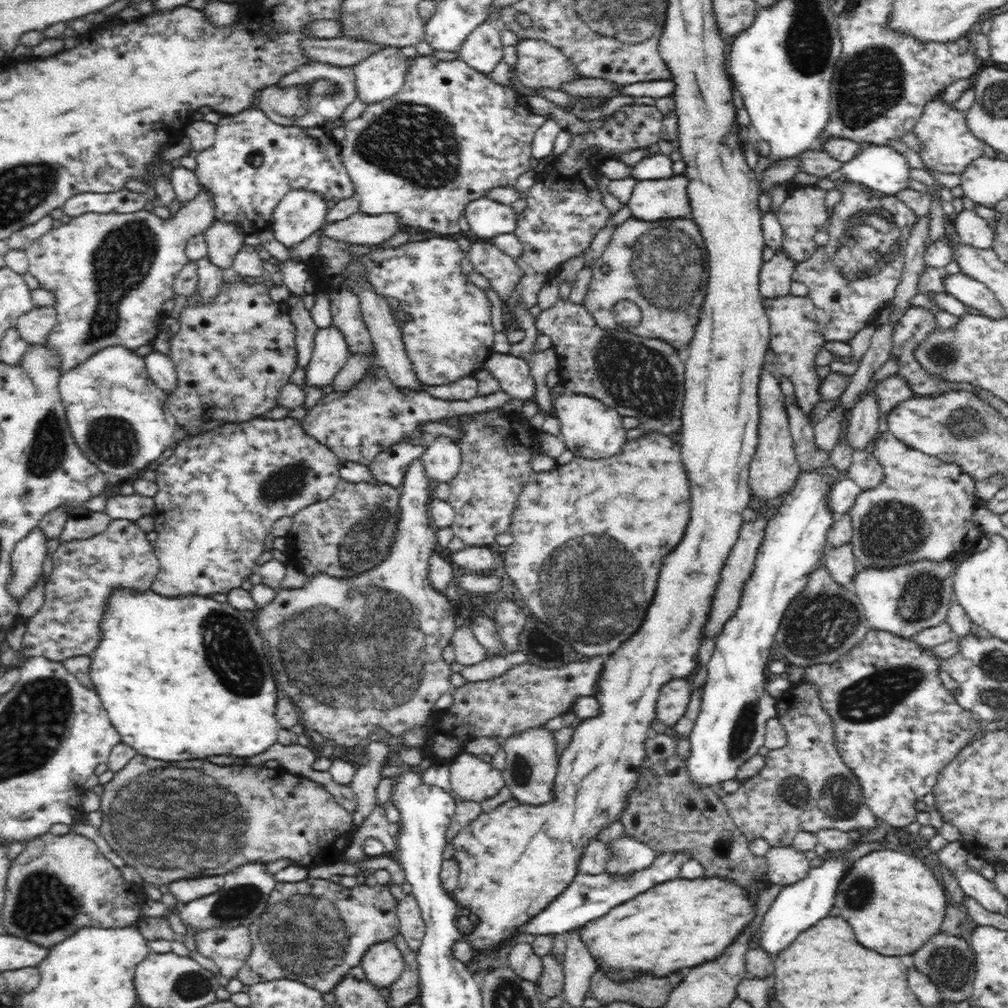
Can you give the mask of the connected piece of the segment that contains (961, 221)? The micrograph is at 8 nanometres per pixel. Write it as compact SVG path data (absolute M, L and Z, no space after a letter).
M972 209L958 212L952 222L949 222L949 228L956 232L960 243L964 245L980 249L991 249L994 245L994 229Z

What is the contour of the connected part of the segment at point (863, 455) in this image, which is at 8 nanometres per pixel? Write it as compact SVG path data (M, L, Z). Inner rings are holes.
M855 450L846 476L865 491L877 487L883 481L883 468L872 452Z

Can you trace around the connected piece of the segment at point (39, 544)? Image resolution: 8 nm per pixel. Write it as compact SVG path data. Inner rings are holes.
M38 526L14 546L11 554L12 576L7 589L15 600L20 601L28 588L34 586L34 582L43 574L44 560L48 554L46 544L48 540Z

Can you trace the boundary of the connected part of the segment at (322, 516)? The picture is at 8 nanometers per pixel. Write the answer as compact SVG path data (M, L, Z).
M341 479L332 496L292 516L292 526L285 536L288 564L294 564L307 577L324 573L347 579L378 566L391 549L399 523L400 491L400 487L379 481L354 484Z

